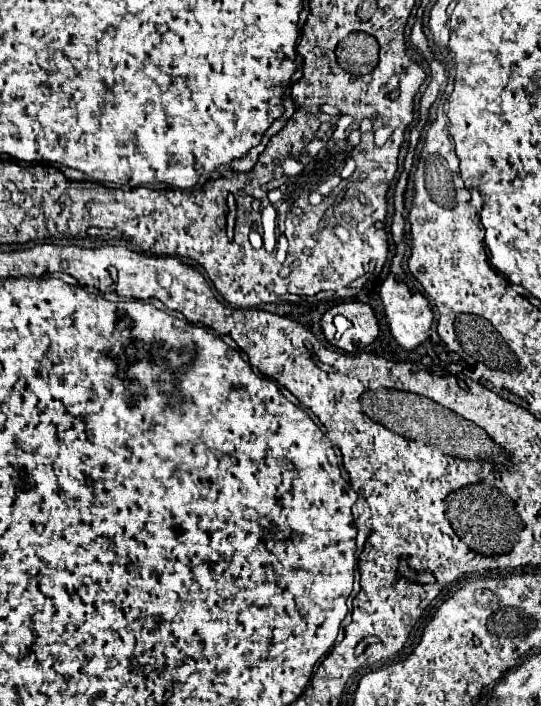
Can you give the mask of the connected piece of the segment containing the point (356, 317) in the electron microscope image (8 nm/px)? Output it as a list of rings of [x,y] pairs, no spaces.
[[[341,302],[333,308],[329,308],[321,318],[321,328],[329,342],[333,342],[333,334],[335,334],[335,326],[333,326],[335,314],[343,314],[345,318],[349,318],[353,322],[353,328],[347,332],[347,338],[339,340],[337,348],[341,348],[345,352],[357,352],[359,348],[369,346],[377,338],[379,326],[377,326],[377,318],[375,318],[371,306],[361,304],[361,302]]]

